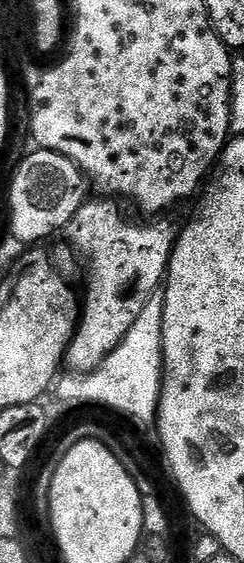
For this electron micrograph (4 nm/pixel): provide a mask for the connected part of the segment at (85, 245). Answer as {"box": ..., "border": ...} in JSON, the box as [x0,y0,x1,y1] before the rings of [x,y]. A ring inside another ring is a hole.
{"box":[66,199,178,375],"border":[[[104,199],[96,200],[100,201],[85,200],[78,215],[70,219],[66,230],[69,247],[84,260],[84,265],[92,276],[92,290],[89,291],[88,297],[86,293],[83,298],[80,324],[76,326],[76,335],[68,345],[66,354],[67,368],[72,368],[69,370],[76,375],[93,373],[116,350],[118,343],[126,339],[126,331],[134,327],[138,315],[142,315],[142,307],[150,303],[150,295],[161,292],[178,236],[177,226],[172,226],[168,221],[162,222],[161,225],[135,225],[124,218],[123,211],[116,206],[119,204],[109,203]]]}

